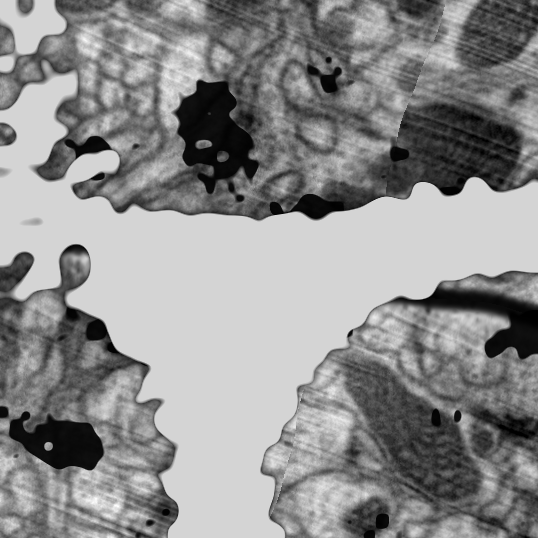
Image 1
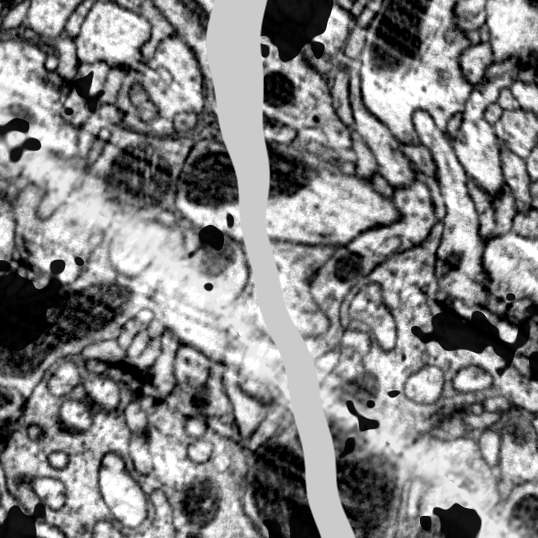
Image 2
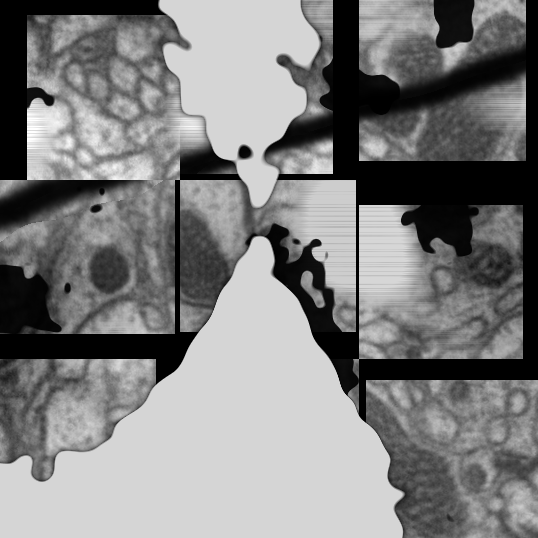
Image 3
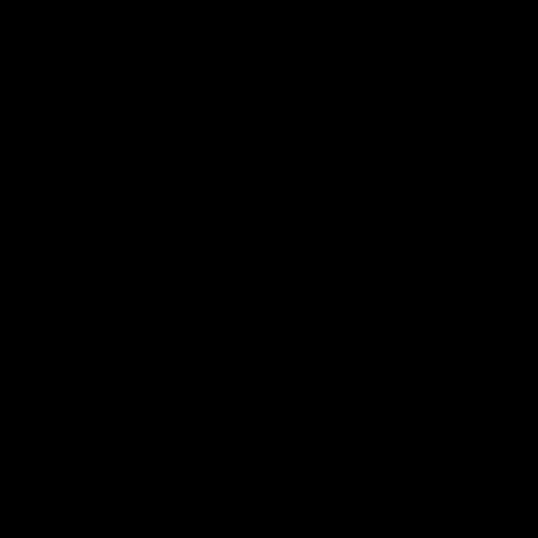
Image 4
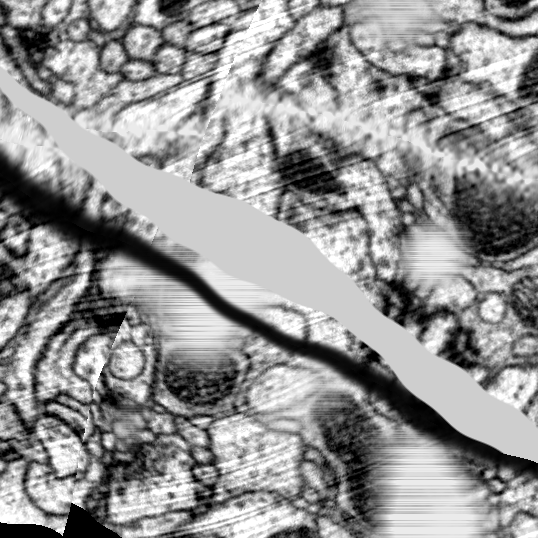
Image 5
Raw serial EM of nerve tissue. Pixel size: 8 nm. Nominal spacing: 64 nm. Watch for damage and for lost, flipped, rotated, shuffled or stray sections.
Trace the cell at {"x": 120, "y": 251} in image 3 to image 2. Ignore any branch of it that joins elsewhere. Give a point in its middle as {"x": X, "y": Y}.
{"x": 287, "y": 91}

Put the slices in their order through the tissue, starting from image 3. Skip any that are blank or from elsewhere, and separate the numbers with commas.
3, 2, 1, 5

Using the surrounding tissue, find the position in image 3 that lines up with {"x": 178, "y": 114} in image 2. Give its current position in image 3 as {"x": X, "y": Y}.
{"x": 147, "y": 325}

